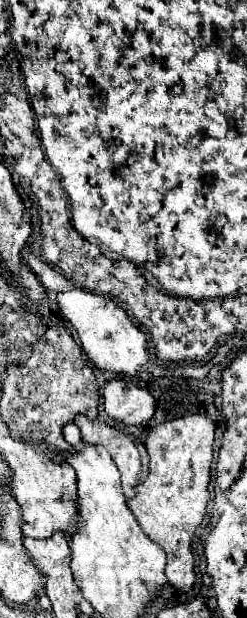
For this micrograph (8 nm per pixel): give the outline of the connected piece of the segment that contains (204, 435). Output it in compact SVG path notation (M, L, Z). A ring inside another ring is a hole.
M185 415L181 419L153 427L145 441L147 453L151 457L149 477L137 487L135 499L127 501L143 531L167 553L165 575L169 585L179 591L189 591L195 585L191 539L195 529L201 525L205 507L209 503L213 431L215 425L205 415Z

